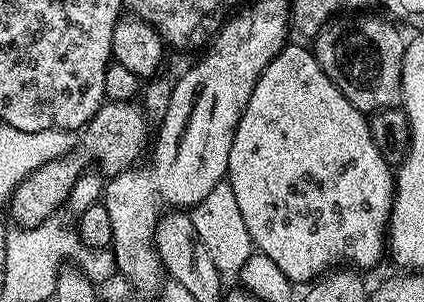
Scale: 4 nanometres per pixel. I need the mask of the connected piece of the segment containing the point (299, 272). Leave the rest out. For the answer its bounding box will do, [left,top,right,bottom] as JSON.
[225,43,395,285]

